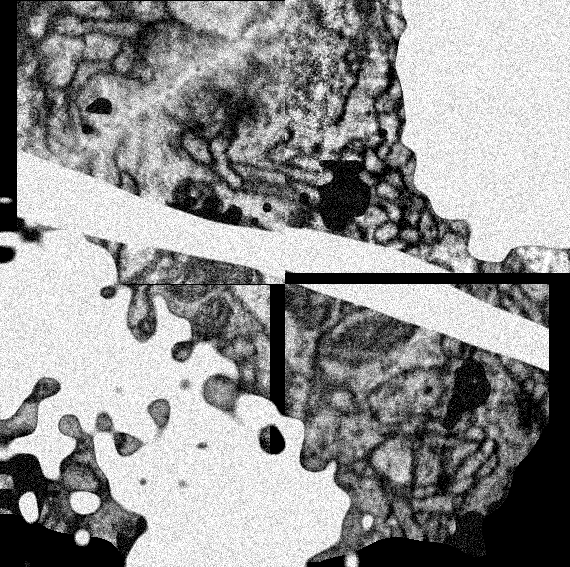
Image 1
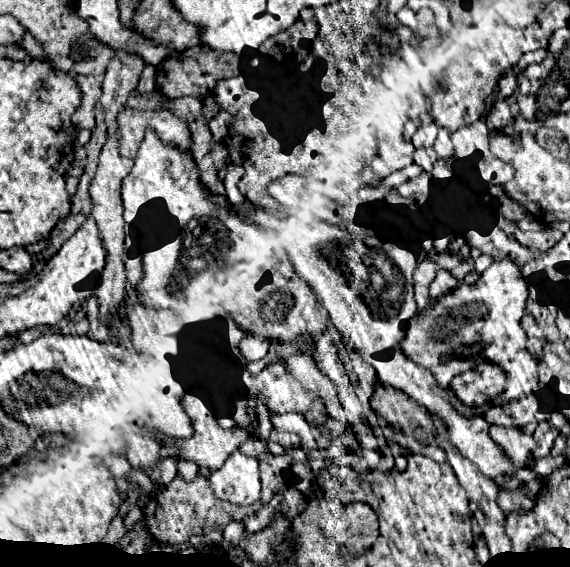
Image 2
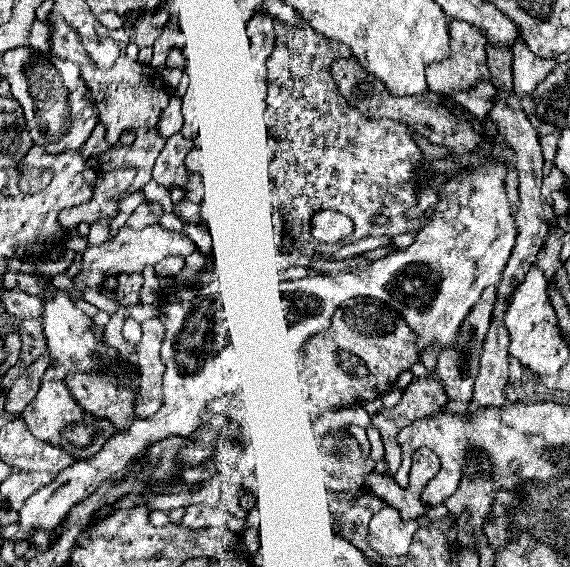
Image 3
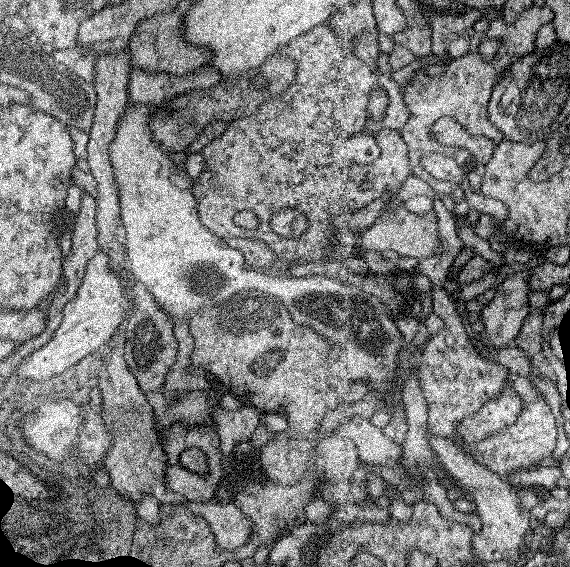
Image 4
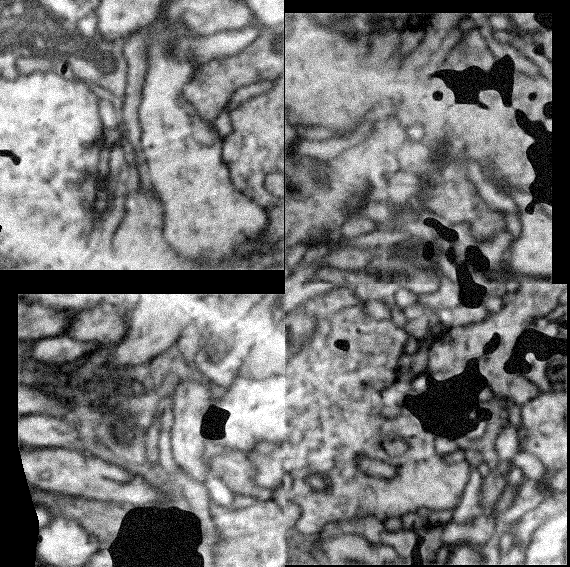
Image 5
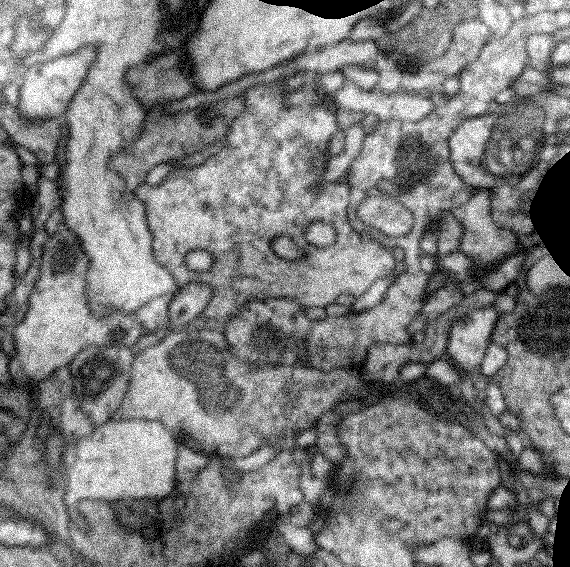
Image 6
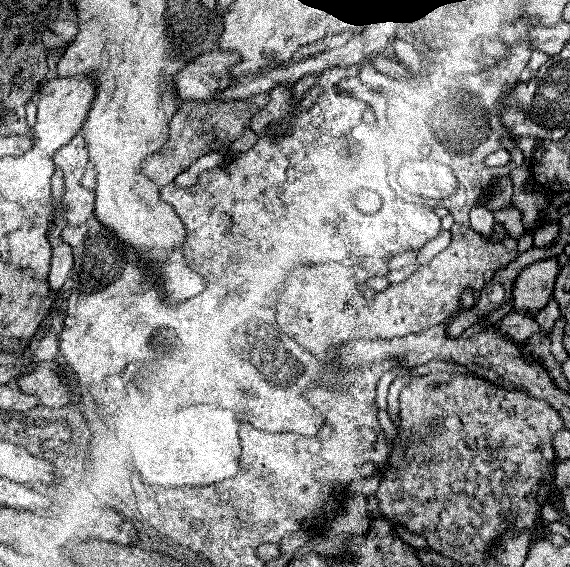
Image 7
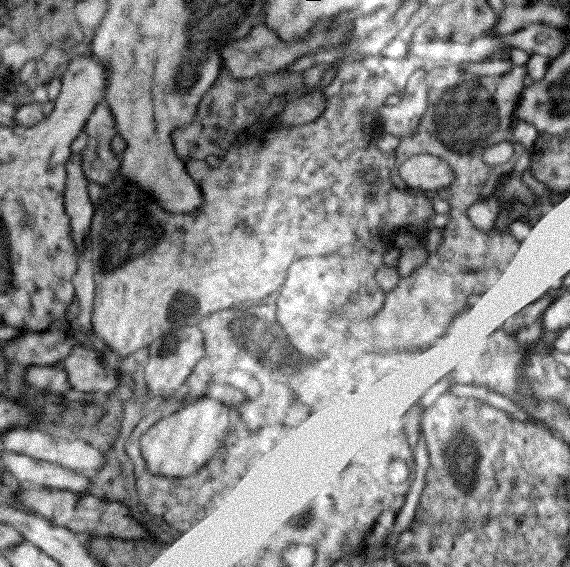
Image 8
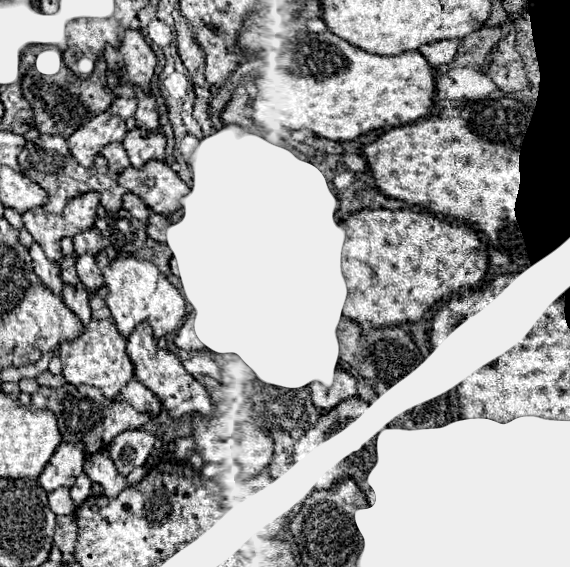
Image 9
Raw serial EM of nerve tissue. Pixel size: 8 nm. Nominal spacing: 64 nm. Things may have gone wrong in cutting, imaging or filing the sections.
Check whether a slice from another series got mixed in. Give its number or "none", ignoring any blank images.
9

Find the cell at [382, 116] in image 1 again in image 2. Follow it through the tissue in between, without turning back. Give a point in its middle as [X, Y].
[425, 156]

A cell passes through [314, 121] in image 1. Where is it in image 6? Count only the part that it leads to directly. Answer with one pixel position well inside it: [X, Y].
[269, 182]

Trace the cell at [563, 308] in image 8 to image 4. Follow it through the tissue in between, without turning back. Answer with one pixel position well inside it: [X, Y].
[503, 319]

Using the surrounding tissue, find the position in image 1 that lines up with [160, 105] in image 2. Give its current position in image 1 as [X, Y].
[139, 74]

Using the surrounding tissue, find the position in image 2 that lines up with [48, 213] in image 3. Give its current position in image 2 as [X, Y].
[530, 170]

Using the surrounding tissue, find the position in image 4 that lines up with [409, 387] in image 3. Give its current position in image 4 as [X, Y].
[209, 384]

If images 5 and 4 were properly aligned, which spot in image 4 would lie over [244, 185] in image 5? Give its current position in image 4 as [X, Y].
[212, 220]

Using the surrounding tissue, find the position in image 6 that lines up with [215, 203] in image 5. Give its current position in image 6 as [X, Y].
[134, 274]

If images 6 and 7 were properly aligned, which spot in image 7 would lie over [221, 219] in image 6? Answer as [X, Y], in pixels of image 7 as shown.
[255, 217]

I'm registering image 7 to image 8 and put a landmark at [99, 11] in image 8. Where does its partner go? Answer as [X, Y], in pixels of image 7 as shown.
[67, 40]

